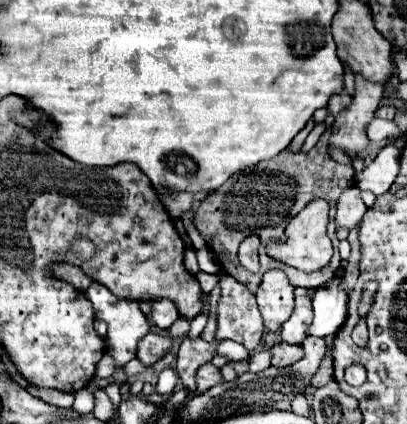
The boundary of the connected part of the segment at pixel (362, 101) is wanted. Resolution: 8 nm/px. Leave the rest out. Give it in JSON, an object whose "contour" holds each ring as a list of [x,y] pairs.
{"contour":[[[356,74],[356,88],[352,94],[352,102],[334,120],[330,136],[332,146],[356,152],[362,152],[368,146],[364,126],[374,118],[374,112],[384,96],[382,90],[384,90],[382,84],[372,84]]]}

